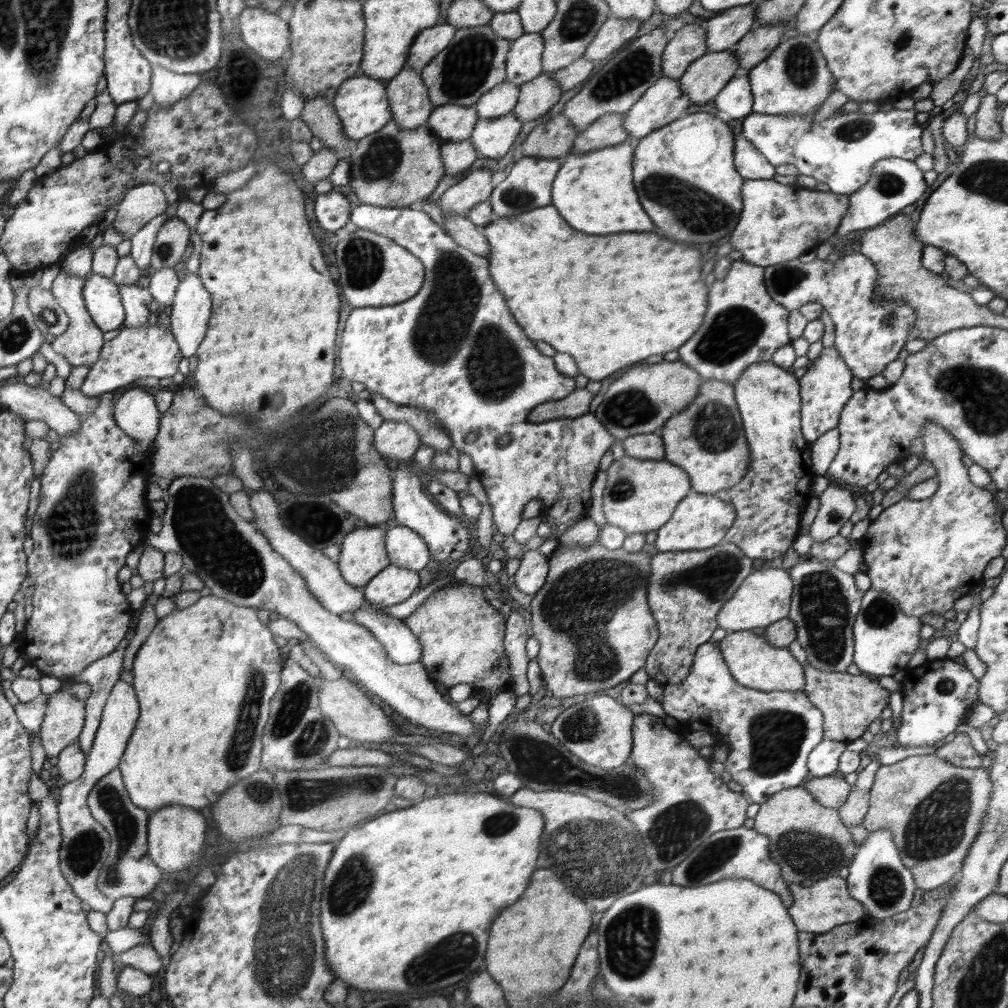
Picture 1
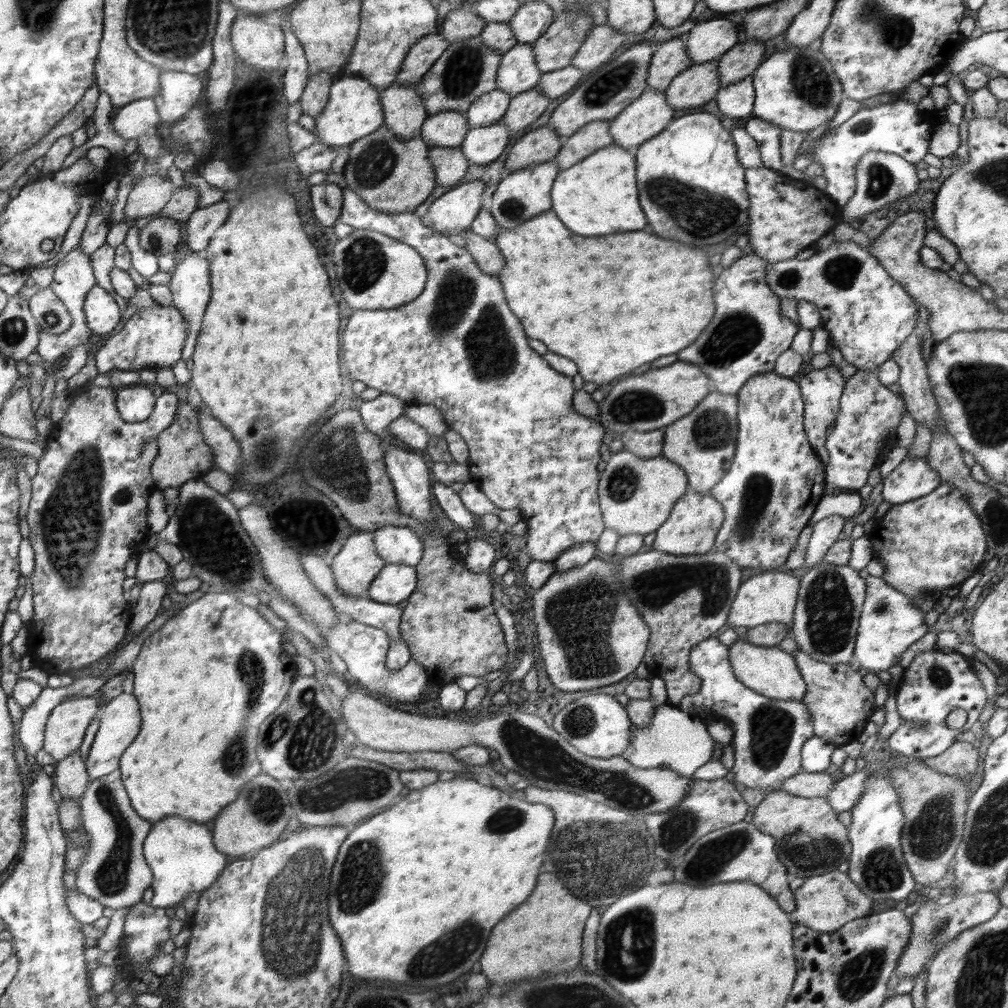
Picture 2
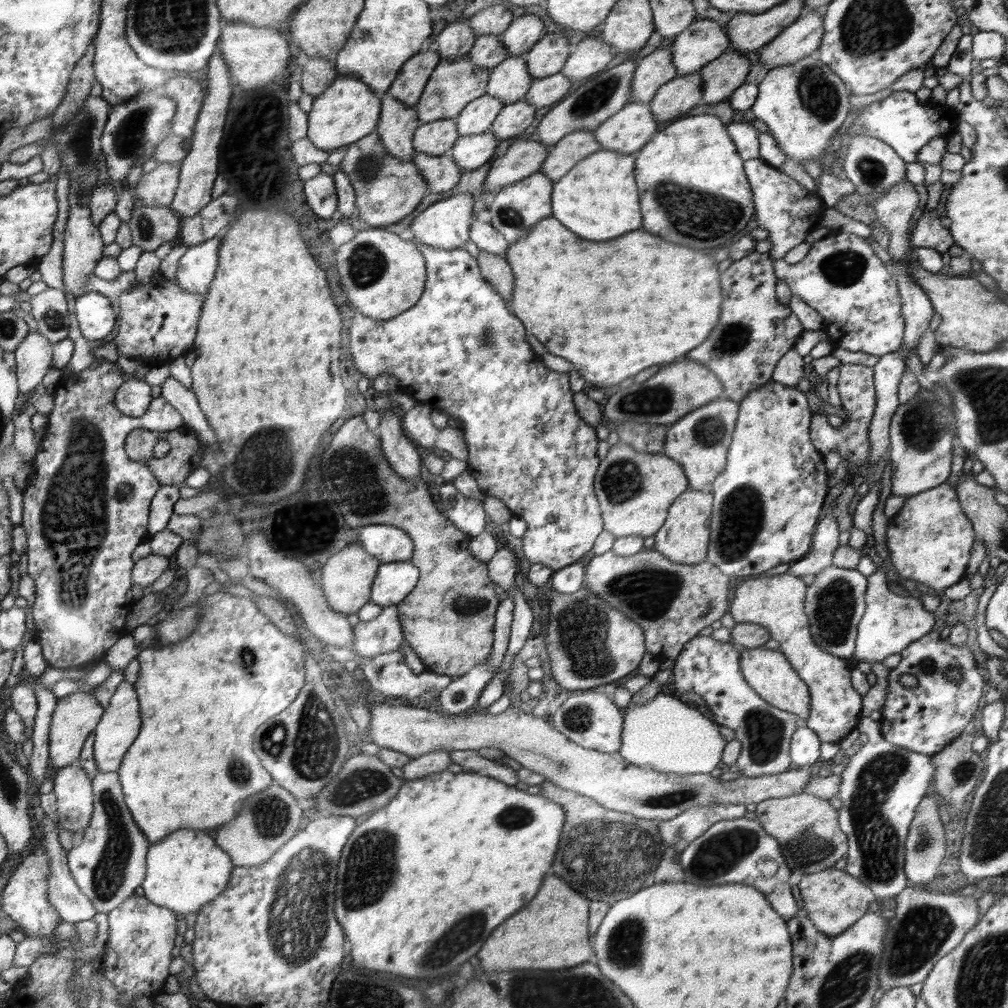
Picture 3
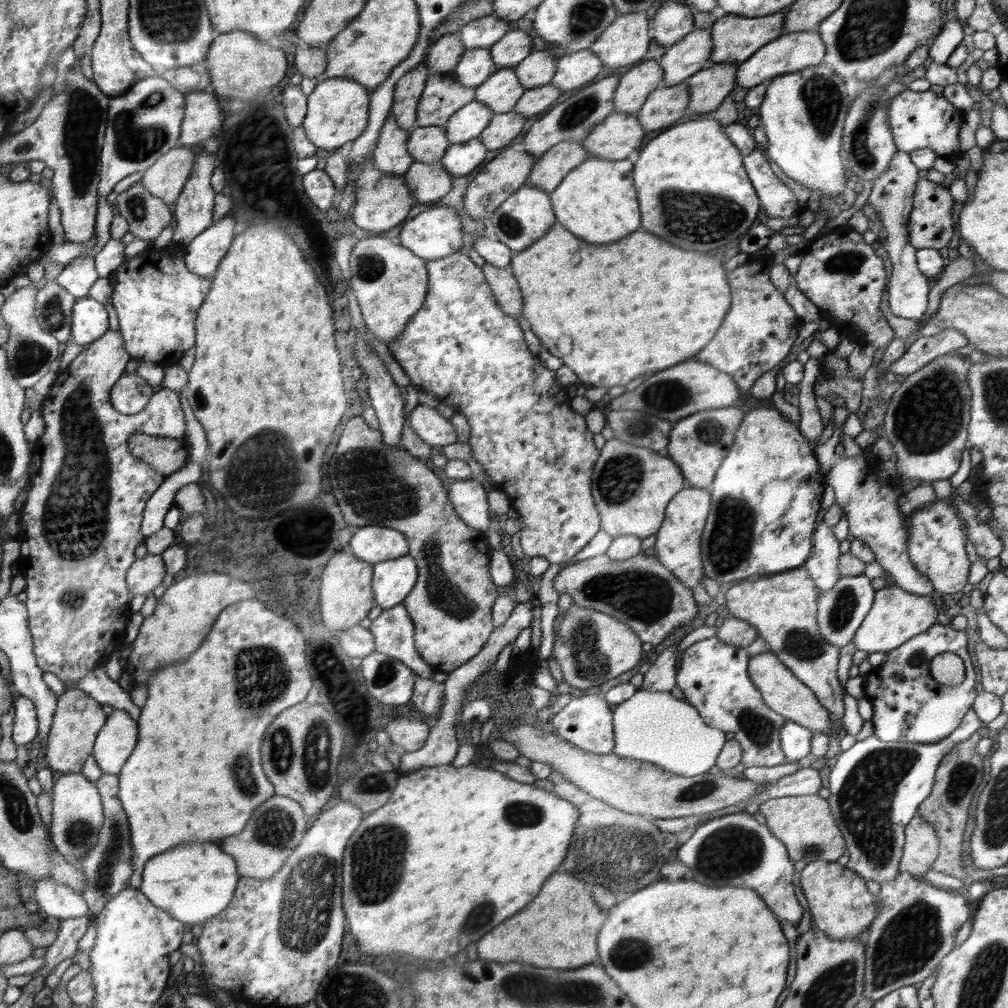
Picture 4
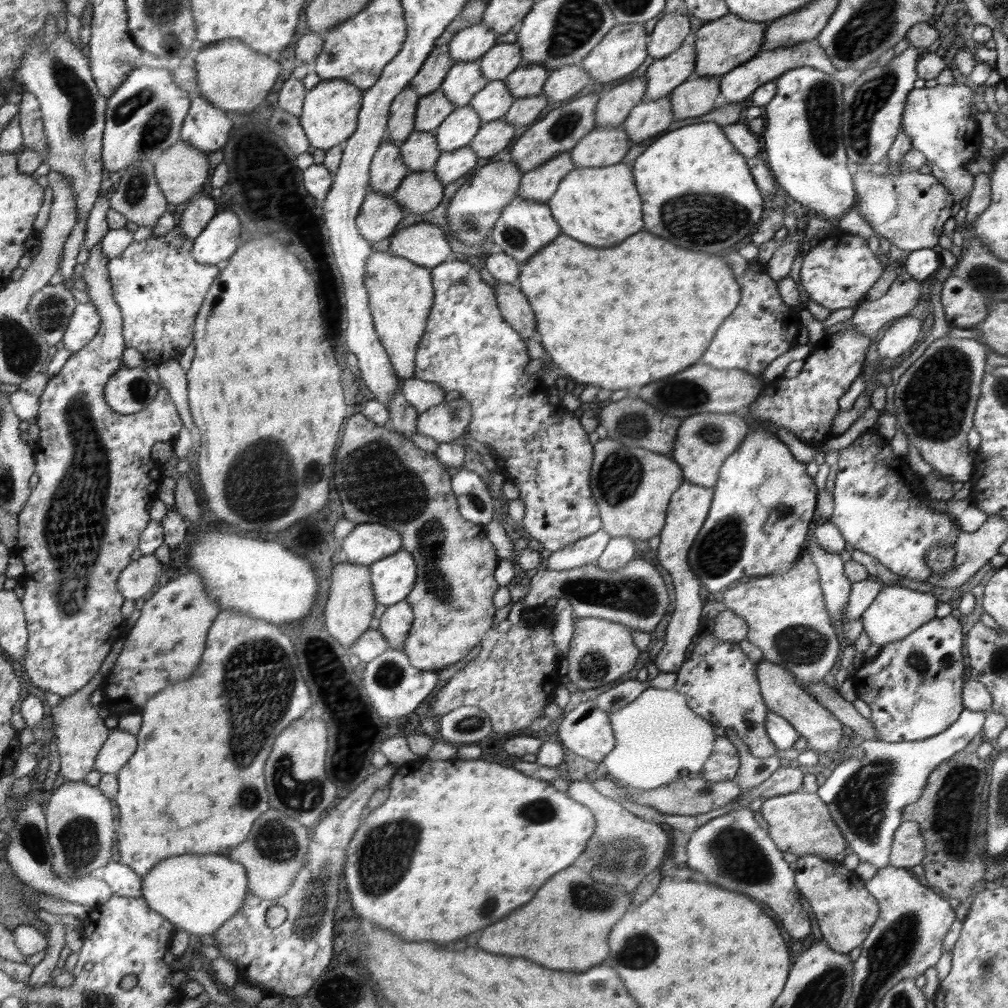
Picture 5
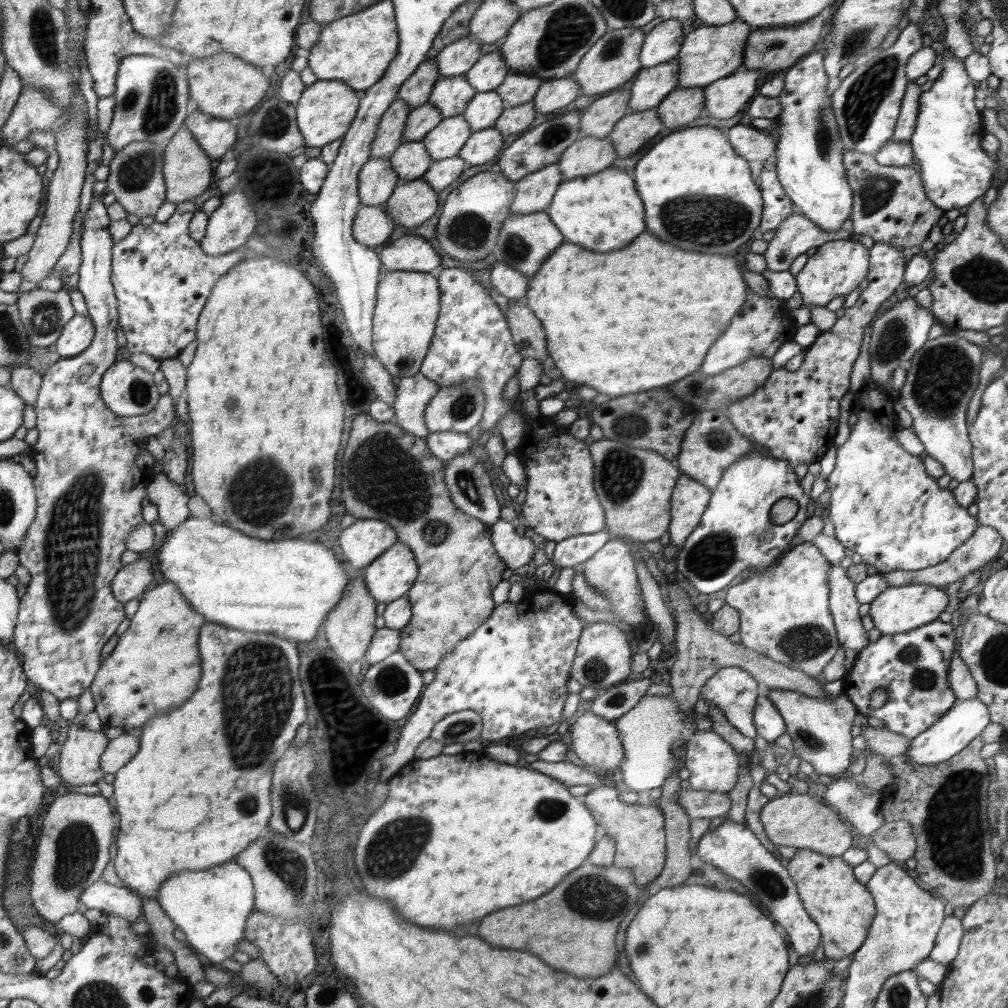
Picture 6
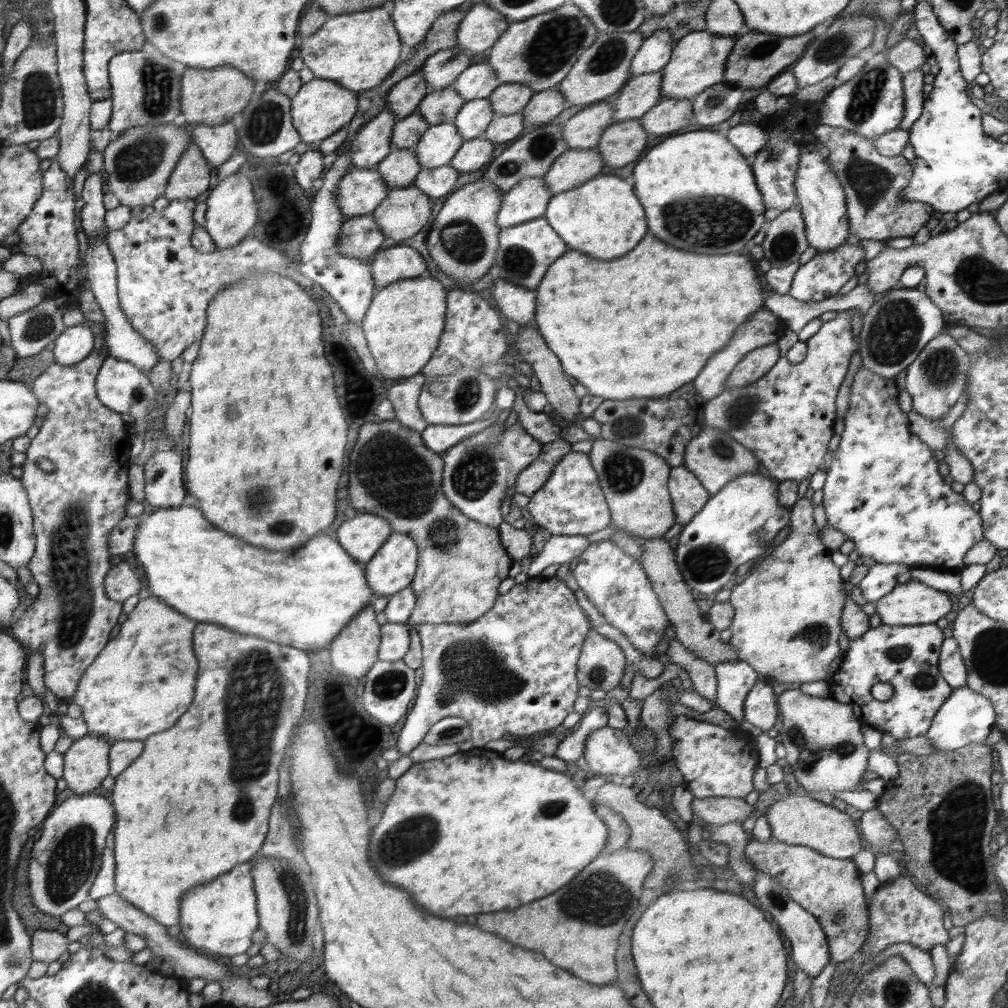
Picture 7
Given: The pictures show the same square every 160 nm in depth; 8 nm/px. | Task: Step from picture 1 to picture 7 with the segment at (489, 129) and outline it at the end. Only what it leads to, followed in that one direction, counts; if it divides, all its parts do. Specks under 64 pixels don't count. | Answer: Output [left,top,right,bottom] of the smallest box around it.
[413,164,459,200]

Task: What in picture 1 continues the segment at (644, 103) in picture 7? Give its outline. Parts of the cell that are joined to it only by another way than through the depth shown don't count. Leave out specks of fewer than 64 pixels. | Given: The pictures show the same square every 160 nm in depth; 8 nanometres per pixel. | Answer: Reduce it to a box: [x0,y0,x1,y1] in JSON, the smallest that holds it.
[706,2,760,52]

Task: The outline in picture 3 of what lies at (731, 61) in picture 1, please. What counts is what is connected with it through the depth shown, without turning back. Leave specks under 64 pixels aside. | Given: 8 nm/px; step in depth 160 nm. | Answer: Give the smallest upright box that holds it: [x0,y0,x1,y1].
[649,71,703,122]

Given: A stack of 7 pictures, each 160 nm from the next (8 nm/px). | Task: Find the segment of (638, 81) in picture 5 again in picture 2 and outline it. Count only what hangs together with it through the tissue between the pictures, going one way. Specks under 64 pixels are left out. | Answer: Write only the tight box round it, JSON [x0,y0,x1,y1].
[646,37,691,90]

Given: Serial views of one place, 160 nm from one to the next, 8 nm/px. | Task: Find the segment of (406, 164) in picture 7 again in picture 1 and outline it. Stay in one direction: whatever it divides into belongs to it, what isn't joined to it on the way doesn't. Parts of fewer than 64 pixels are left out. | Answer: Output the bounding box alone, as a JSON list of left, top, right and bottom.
[426,104,478,142]

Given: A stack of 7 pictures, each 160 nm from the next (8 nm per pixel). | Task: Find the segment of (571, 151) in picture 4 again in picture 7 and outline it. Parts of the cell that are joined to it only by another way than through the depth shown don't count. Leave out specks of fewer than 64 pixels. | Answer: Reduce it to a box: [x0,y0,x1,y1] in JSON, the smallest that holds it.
[497,177,551,230]

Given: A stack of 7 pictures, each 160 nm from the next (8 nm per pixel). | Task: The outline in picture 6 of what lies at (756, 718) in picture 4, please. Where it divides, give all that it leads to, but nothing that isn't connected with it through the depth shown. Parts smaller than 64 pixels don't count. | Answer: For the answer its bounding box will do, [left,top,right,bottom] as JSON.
[701,666,759,739]

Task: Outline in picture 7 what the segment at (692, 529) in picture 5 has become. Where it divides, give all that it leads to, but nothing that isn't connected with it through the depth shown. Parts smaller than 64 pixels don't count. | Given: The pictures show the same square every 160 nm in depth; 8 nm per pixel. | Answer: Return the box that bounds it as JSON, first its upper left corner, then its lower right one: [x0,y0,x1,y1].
[668,466,711,527]

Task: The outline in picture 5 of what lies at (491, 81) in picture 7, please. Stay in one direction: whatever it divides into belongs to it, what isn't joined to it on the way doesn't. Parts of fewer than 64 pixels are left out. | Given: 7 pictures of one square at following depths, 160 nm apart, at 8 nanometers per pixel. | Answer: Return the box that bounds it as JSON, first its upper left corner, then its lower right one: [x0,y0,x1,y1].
[478,43,521,82]

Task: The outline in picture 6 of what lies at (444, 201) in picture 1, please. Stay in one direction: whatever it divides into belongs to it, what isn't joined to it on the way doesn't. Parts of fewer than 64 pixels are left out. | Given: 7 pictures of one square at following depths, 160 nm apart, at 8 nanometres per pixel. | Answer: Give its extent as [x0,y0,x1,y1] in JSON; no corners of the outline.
[382,235,440,272]

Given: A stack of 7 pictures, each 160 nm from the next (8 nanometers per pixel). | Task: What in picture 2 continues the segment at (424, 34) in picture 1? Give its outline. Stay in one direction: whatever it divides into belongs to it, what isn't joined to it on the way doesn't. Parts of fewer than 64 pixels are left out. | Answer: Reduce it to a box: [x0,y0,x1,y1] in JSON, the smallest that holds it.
[396,31,449,88]

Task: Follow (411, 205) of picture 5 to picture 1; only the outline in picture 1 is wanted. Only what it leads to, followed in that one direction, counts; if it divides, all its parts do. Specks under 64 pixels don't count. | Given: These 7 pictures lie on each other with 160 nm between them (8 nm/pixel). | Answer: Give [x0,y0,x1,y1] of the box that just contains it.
[441,139,476,176]

